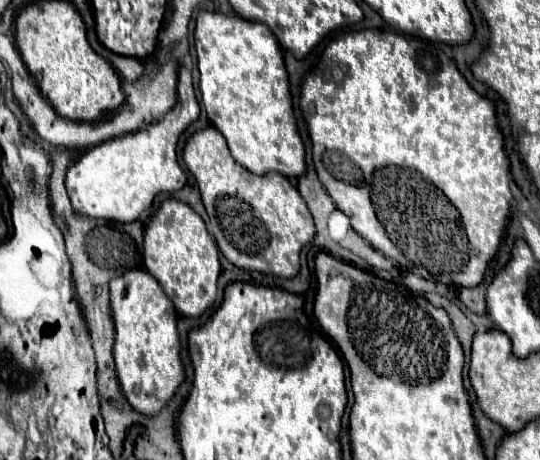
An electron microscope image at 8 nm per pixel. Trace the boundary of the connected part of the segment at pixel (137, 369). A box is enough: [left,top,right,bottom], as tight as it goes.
[110,269,186,417]

